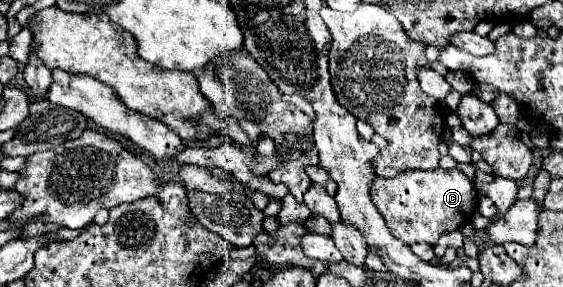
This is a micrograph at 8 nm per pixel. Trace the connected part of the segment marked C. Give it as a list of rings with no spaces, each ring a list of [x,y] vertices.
[[[435,168],[435,170],[413,170],[413,172],[407,170],[395,178],[377,176],[371,184],[371,200],[379,208],[381,216],[385,218],[385,222],[395,238],[407,242],[409,246],[413,246],[417,242],[435,244],[439,240],[439,236],[445,234],[447,230],[457,230],[473,220],[475,206],[477,206],[477,190],[475,190],[473,182],[457,168],[455,170]]]

